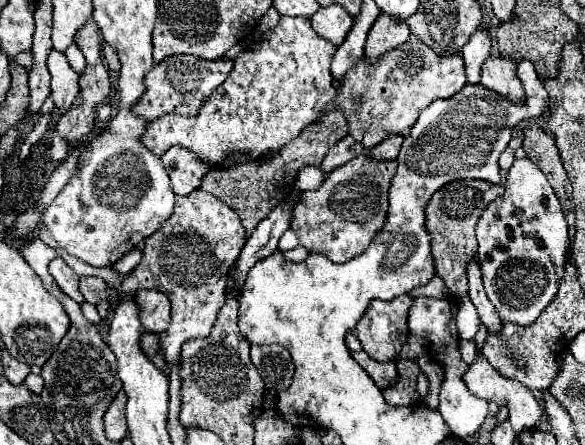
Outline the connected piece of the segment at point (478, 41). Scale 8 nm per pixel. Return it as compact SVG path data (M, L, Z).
M480 28L478 32L474 32L474 36L470 36L466 46L462 48L468 84L480 84L482 64L490 56L490 46L490 34L484 28Z

